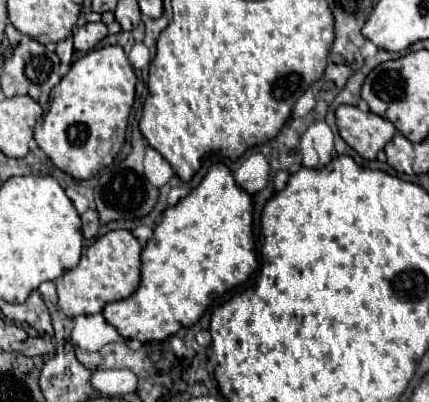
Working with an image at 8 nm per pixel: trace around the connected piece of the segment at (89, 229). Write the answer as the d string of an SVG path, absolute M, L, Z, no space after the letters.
M87 210L85 214L81 214L81 220L83 220L83 236L87 240L93 240L99 232L99 214L97 214L97 210Z

